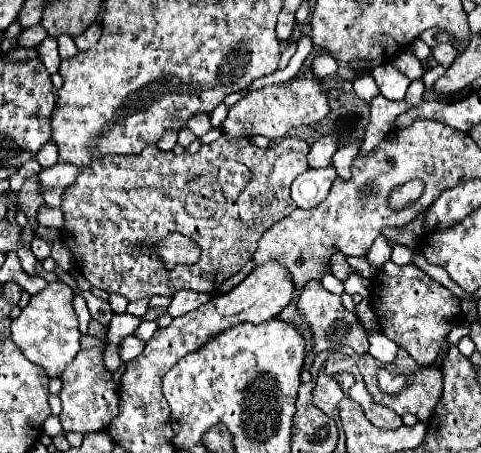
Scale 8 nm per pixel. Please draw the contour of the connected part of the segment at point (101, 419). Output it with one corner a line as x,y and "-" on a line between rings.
99,348
91,350
81,350
71,364
61,374
63,388
59,392
61,398
61,426
63,432
81,432
81,434
91,434
91,432
103,432
107,424
117,416
117,404
119,404
119,392
117,384
111,378
111,372
107,372
103,364
103,352

